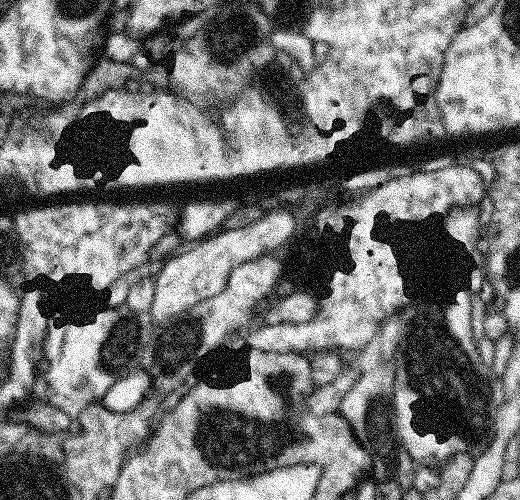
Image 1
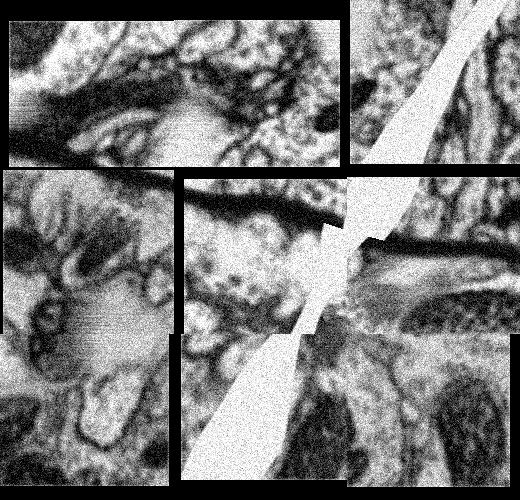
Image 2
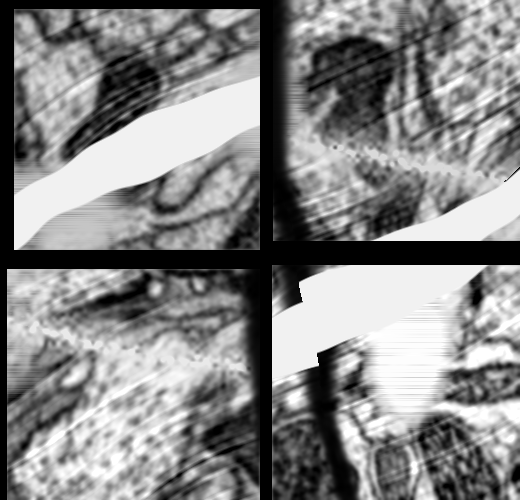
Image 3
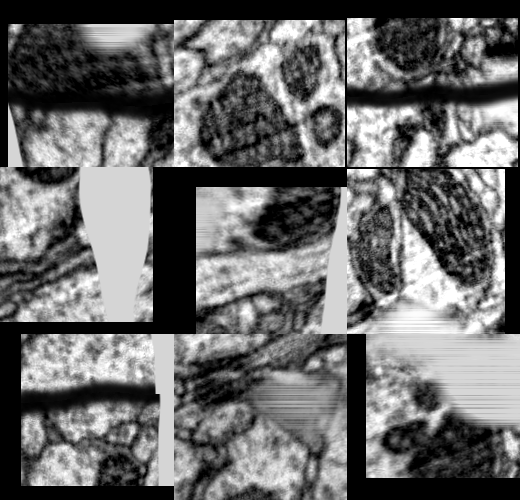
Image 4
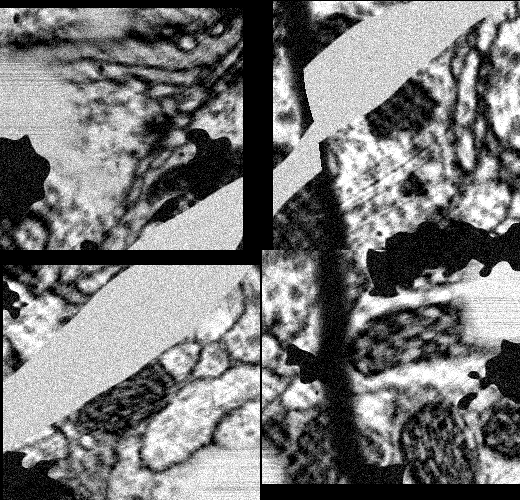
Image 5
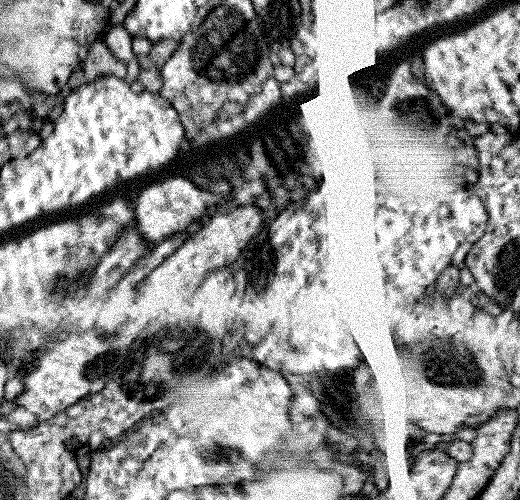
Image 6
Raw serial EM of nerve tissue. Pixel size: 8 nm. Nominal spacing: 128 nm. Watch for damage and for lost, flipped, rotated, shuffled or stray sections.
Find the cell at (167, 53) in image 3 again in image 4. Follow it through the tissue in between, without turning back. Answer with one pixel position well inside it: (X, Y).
(153, 412)

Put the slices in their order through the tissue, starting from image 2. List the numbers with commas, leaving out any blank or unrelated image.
2, 5, 3, 4, 1, 6

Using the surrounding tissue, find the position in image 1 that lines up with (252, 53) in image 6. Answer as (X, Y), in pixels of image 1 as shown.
(270, 32)

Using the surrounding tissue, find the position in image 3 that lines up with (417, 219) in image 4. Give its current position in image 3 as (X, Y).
(426, 453)

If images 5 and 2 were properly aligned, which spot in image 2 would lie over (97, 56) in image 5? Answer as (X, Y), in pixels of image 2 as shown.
(81, 108)

